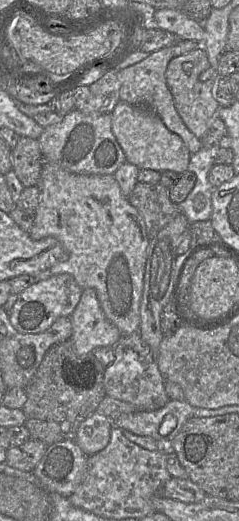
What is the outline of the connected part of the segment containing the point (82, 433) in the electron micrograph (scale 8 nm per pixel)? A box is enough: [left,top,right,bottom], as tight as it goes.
[74,412,112,456]

